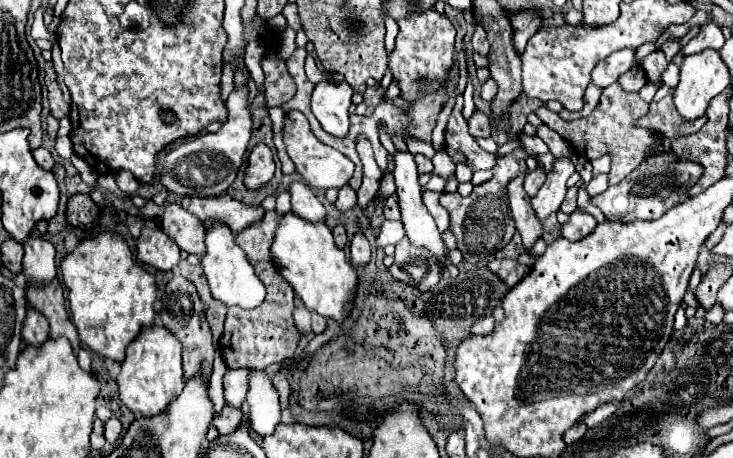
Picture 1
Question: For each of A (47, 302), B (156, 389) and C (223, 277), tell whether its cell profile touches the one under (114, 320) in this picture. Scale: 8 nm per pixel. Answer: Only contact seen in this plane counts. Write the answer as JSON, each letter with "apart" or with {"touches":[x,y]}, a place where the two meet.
{"A":{"touches":[74,325]},"B":{"touches":[134,339]},"C":"apart"}

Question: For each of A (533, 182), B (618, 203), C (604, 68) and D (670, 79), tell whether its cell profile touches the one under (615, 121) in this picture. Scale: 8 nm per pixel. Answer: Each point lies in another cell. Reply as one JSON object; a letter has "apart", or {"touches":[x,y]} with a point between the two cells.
{"A":"apart","B":{"touches":[628,173]},"C":{"touches":[609,84]},"D":"apart"}

